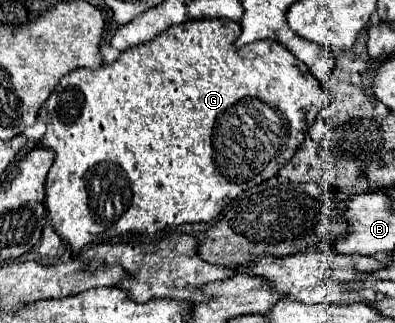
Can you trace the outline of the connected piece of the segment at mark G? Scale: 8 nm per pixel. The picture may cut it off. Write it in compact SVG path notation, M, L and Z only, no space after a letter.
M188 20L186 24L178 24L168 28L164 34L154 38L148 44L128 48L120 54L120 58L112 64L102 64L98 68L76 68L68 72L60 84L52 90L48 104L44 104L38 112L38 120L46 124L46 134L40 140L42 146L54 152L54 164L46 176L46 208L50 212L50 222L54 232L62 238L64 244L78 254L90 238L116 238L128 234L140 234L154 238L158 232L190 224L190 222L210 222L214 220L240 192L258 186L260 182L278 174L278 170L290 162L298 146L304 142L314 118L322 106L326 106L326 92L320 82L312 76L312 72L296 60L284 46L278 42L254 42L250 46L236 48L234 41L240 35L241 27L232 20Z

